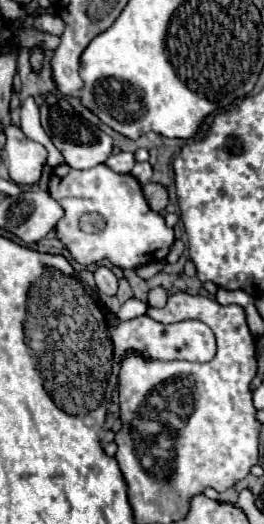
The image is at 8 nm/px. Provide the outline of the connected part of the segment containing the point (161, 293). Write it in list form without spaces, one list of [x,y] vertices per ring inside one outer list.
[[[155,286],[148,294],[147,303],[149,306],[161,308],[165,306],[167,298],[167,290],[163,286]]]

